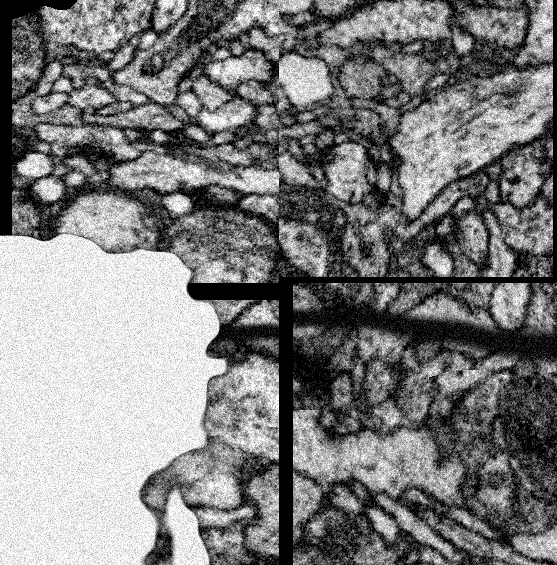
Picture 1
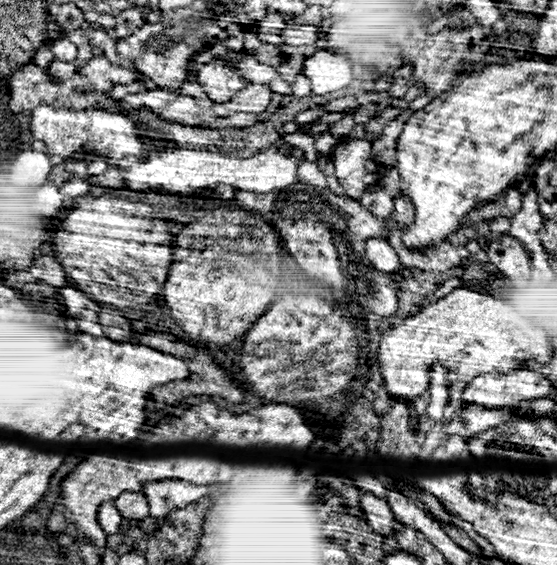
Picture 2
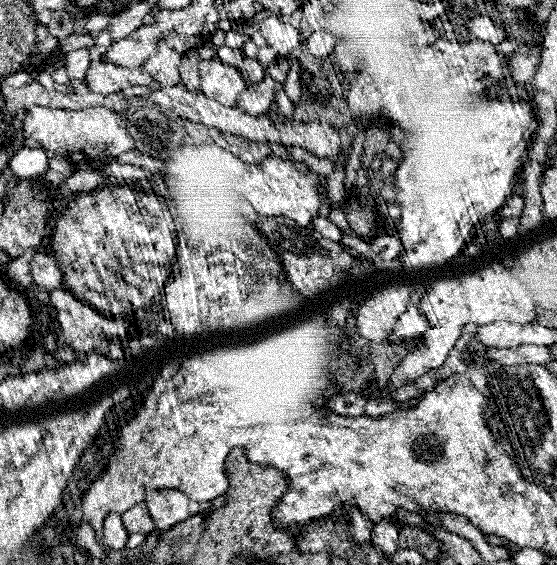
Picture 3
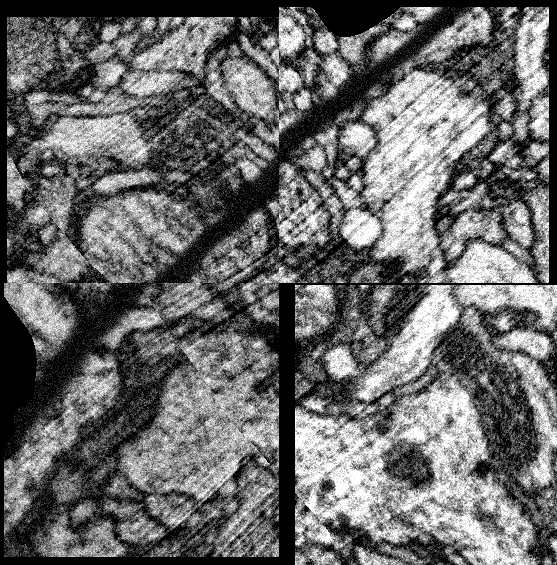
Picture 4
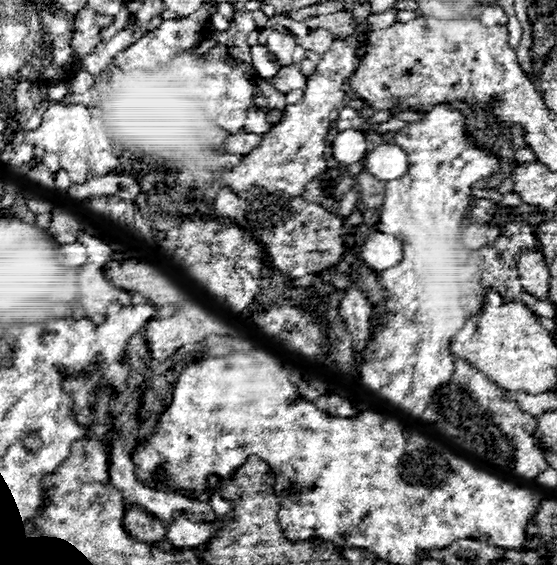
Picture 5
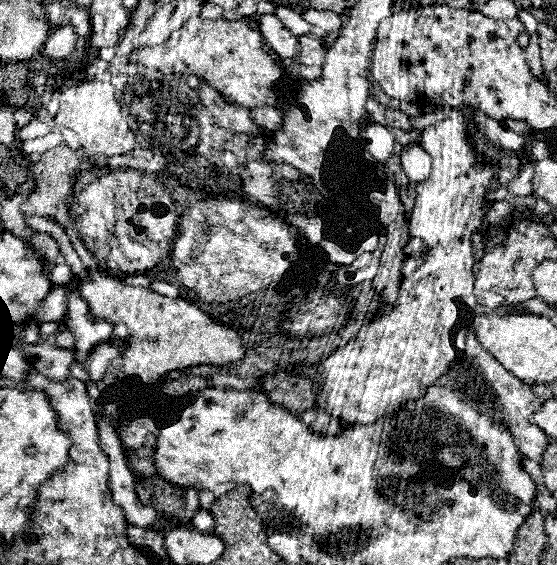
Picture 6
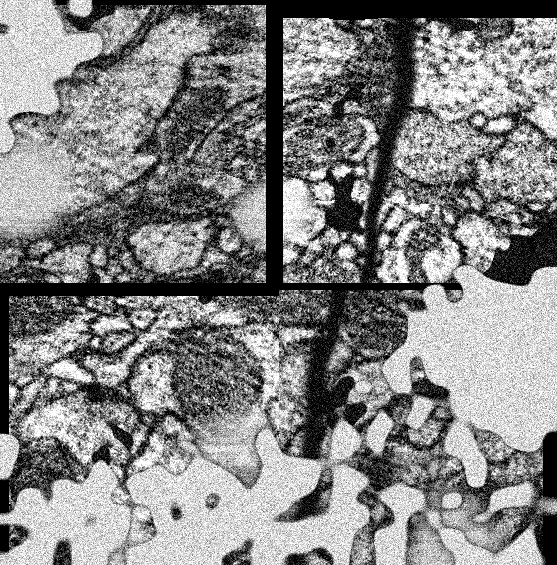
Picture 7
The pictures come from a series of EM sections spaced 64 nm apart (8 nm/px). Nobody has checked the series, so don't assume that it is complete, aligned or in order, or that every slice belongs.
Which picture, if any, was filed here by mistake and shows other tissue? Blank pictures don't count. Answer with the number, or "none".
7

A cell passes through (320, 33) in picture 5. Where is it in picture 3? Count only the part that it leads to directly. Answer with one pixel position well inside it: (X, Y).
(321, 44)

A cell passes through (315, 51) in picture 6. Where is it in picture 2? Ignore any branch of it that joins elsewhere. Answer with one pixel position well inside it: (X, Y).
(253, 99)

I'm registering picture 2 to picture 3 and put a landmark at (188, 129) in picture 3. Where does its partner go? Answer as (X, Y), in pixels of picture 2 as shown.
(187, 134)

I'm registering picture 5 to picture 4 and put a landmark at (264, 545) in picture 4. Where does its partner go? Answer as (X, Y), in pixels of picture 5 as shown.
(265, 547)

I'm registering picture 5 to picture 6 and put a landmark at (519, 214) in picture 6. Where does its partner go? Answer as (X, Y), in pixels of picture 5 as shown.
(503, 208)

